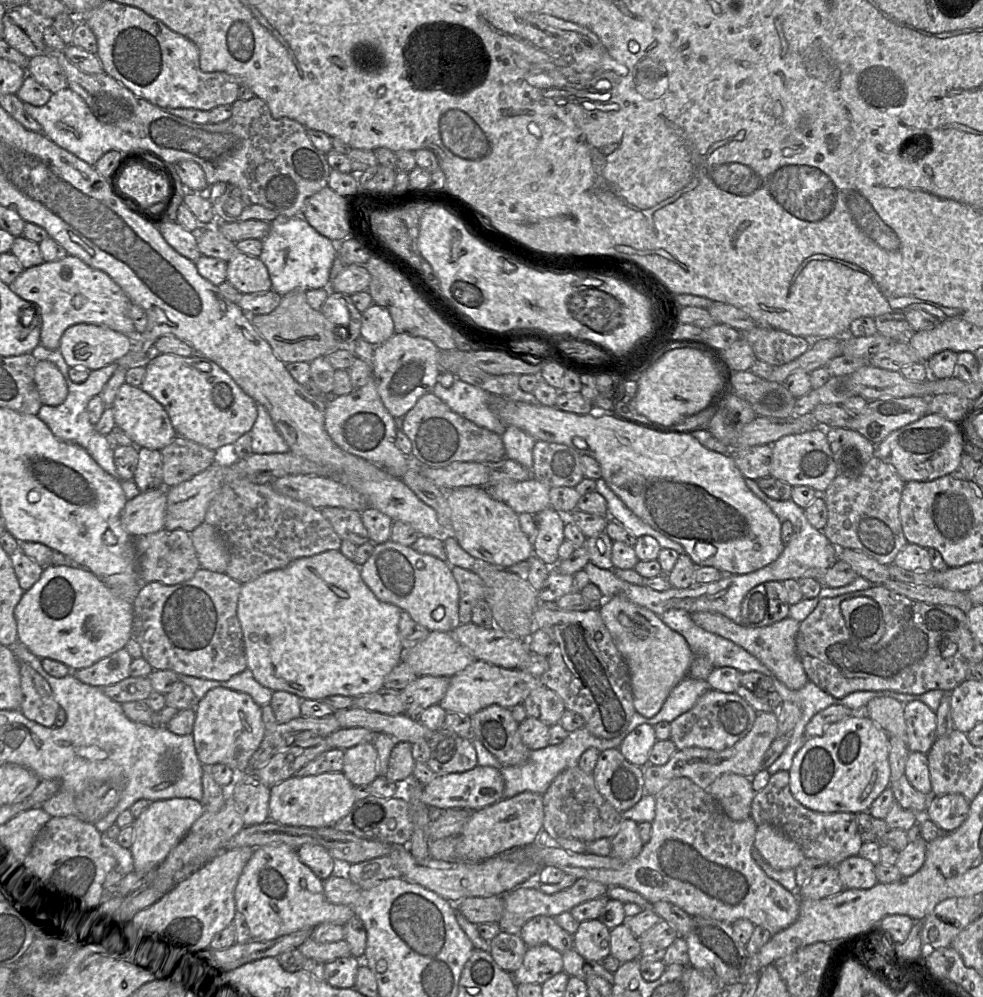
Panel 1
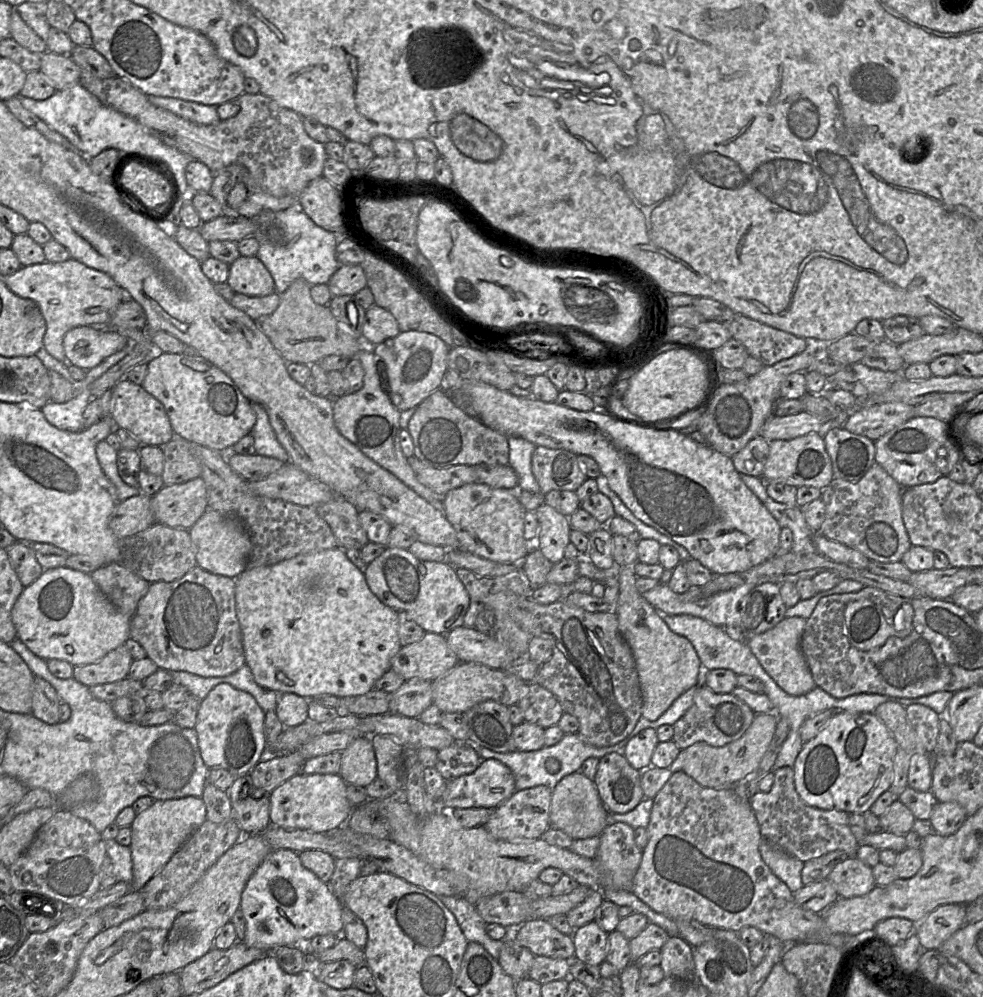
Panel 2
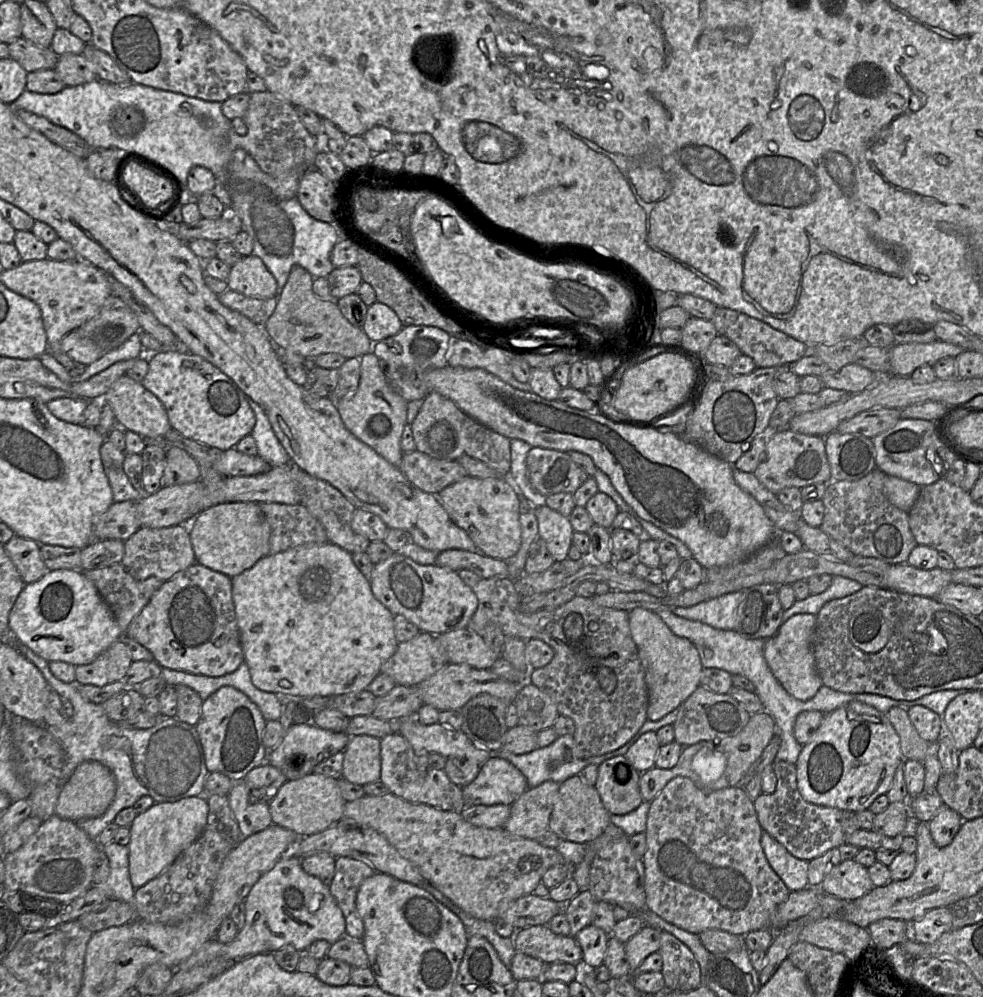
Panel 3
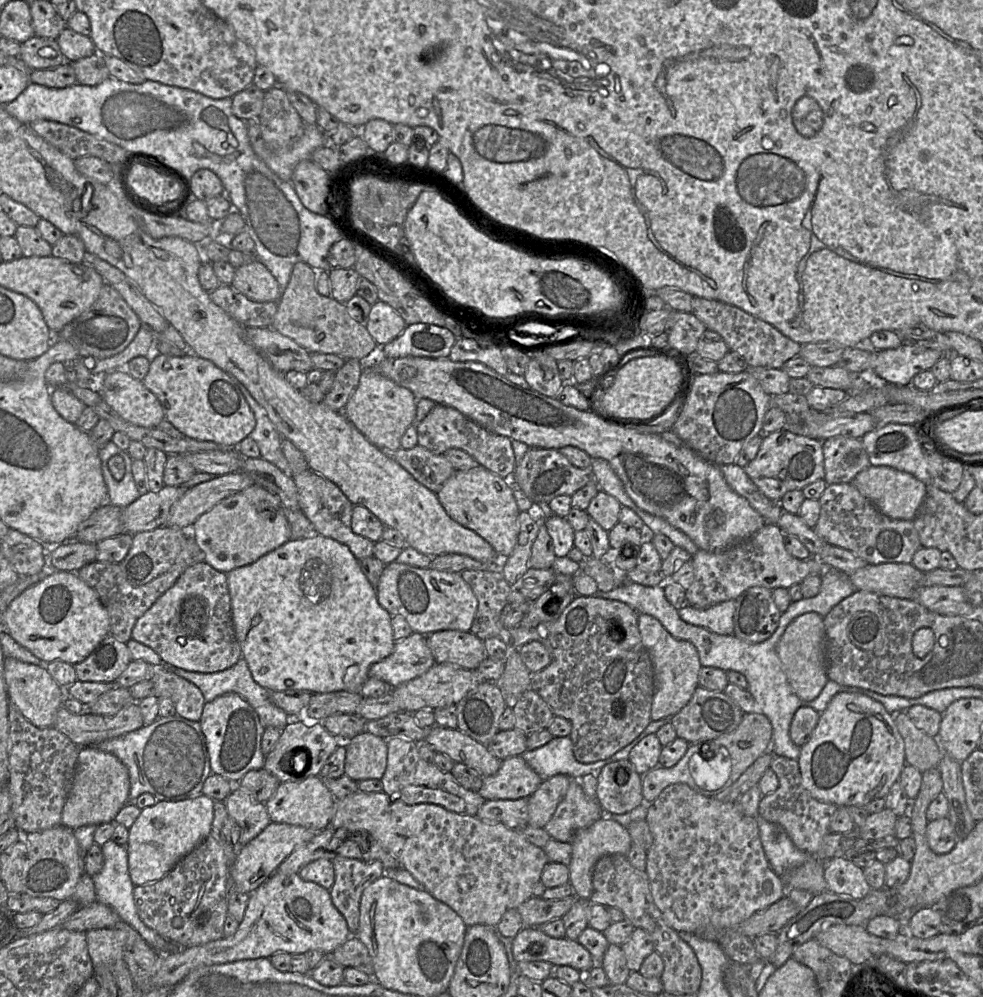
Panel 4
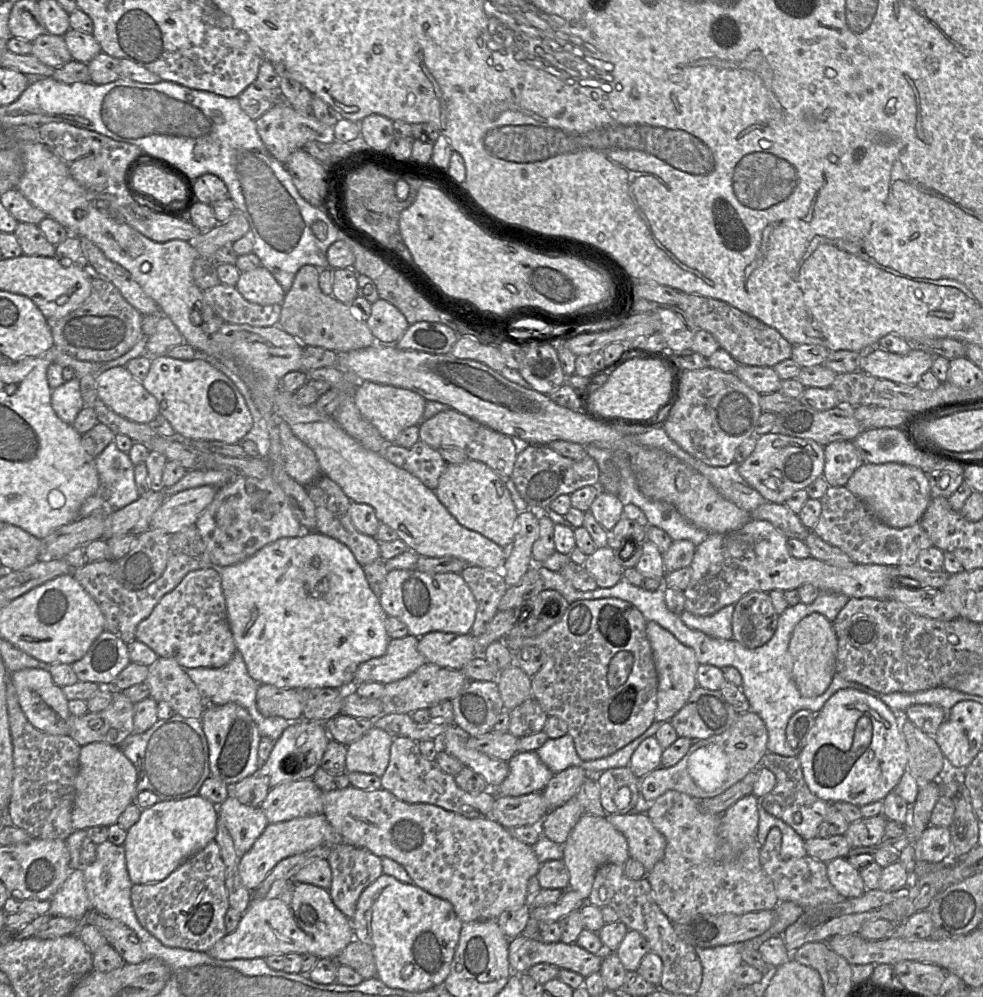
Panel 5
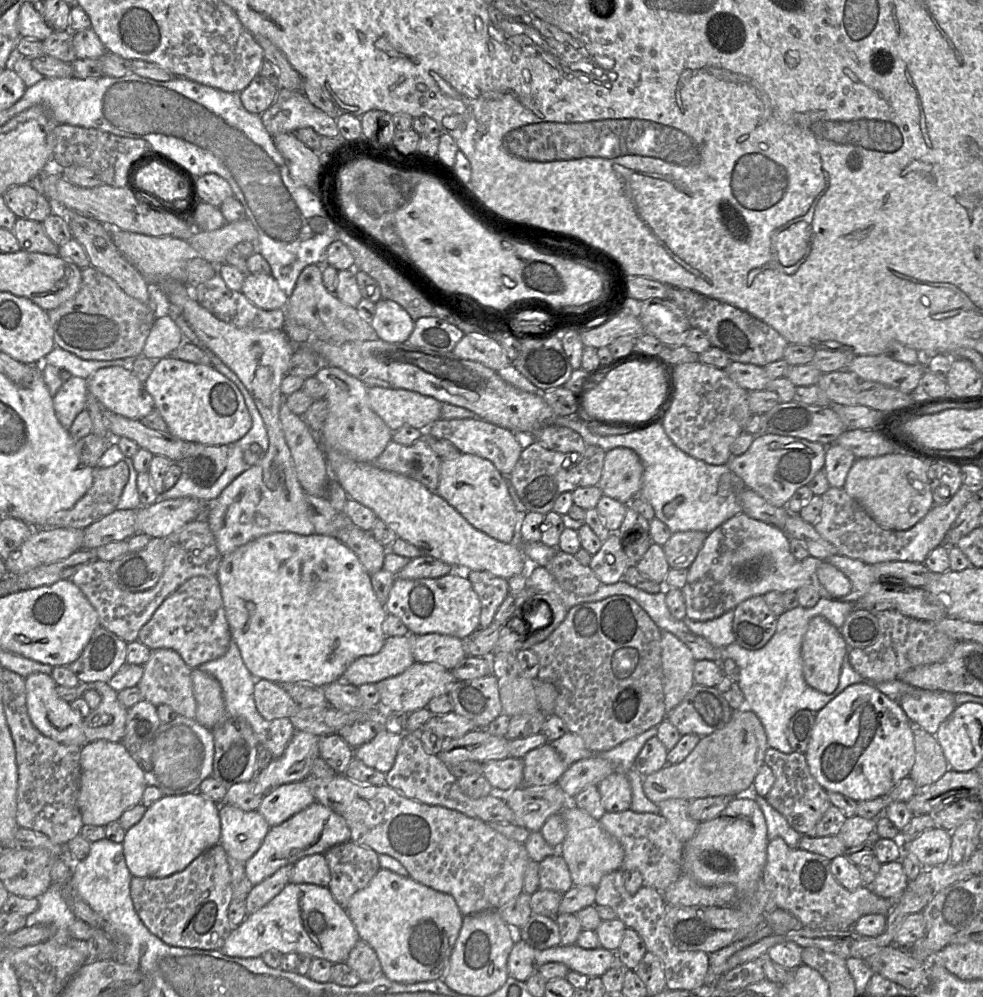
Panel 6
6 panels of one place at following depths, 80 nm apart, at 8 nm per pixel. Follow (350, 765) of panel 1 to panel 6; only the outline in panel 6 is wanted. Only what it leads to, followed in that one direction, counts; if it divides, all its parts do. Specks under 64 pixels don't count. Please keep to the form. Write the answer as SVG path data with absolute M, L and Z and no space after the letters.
M390 720L386 721L384 728L372 740L353 749L353 756L386 774L394 764L402 734L391 727Z

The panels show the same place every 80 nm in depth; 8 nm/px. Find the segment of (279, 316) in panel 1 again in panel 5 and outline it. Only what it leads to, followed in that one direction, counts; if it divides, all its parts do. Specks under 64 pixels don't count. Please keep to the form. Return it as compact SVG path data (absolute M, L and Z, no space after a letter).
M303 265L295 274L293 284L281 303L278 326L296 338L303 346L317 346L337 353L367 348L376 343L365 322L357 320L350 306L332 295L324 294L319 287L320 269Z

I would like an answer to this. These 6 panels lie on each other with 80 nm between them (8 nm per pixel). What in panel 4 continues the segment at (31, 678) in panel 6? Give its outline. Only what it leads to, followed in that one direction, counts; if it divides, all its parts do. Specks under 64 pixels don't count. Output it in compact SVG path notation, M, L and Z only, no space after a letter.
M11 657L4 659L4 681L9 701L30 723L39 728L53 726L57 710L68 697L65 689L67 687L60 686L46 669Z

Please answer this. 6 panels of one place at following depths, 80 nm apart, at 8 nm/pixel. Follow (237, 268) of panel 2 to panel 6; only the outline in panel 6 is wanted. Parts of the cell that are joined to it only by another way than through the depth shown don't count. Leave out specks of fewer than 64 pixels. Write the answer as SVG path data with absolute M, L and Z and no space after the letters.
M247 273L241 292L253 305L263 310L284 309L288 301L271 274Z

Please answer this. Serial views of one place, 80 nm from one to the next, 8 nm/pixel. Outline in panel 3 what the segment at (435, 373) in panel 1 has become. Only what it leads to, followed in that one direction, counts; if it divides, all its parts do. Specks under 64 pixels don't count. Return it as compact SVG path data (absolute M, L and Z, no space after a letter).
M424 325L403 327L397 334L373 343L371 352L383 362L383 370L392 389L407 402L424 399L427 395L425 371L447 366L451 336L444 330Z

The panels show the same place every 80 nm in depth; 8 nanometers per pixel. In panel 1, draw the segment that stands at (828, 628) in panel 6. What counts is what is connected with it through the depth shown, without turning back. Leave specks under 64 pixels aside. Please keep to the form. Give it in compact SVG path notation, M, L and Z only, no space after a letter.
M694 612L690 614L690 617L702 629L734 642L755 656L787 688L799 690L809 682L796 651L796 635L800 627L798 621L787 617L772 625L754 628L737 624L726 616L715 612Z

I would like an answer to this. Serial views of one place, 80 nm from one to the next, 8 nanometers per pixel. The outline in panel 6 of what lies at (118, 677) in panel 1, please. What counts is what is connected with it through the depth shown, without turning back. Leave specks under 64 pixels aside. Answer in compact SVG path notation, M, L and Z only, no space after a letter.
M99 626L80 657L67 667L79 682L108 682L127 663L127 643Z

